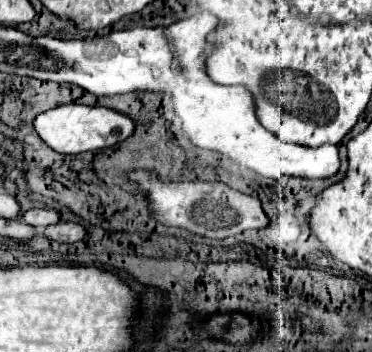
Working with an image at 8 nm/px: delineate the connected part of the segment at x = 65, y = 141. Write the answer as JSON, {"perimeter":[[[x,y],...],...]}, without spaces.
{"perimeter":[[[60,105],[50,111],[40,113],[34,119],[34,129],[40,135],[40,139],[54,151],[58,153],[82,153],[82,151],[92,151],[92,149],[102,149],[110,147],[126,137],[132,135],[134,123],[130,117],[106,109],[106,107],[86,107],[86,105]]]}

